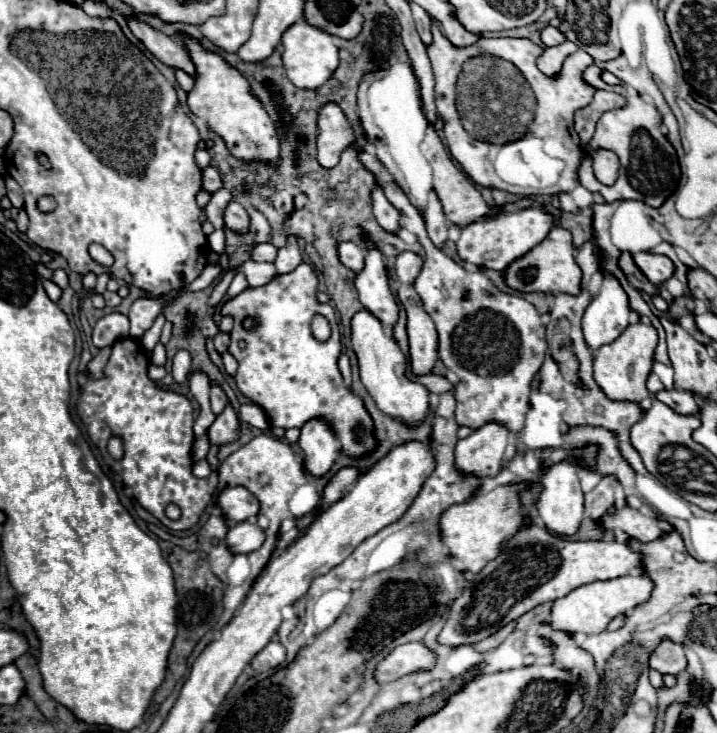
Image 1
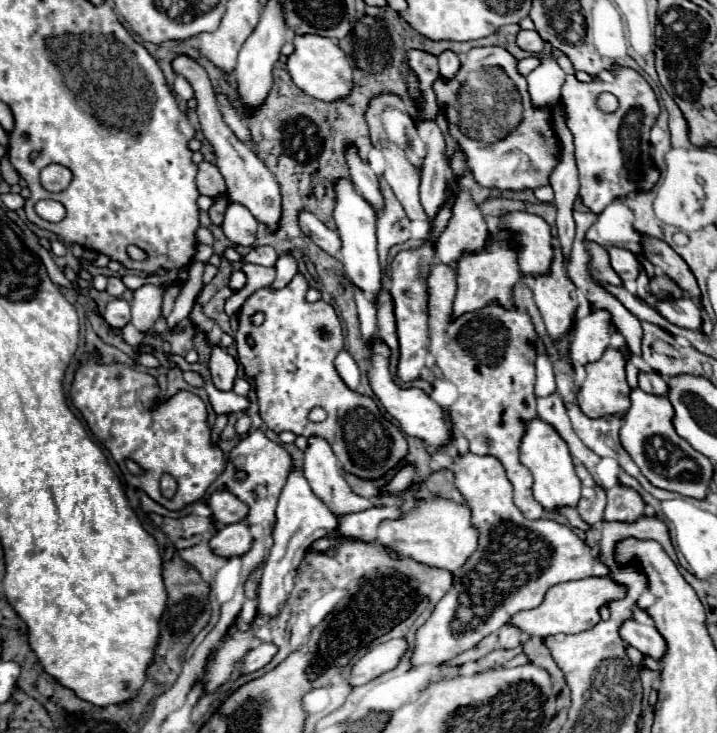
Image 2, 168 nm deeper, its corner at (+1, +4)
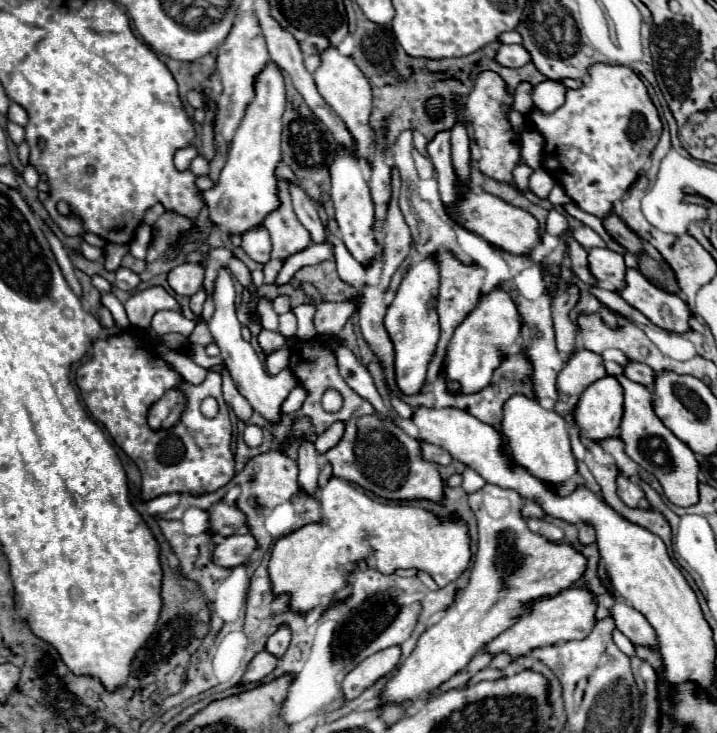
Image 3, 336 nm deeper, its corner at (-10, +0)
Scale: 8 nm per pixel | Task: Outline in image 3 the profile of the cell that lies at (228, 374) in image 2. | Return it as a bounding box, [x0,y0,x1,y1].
[208,268,298,424]

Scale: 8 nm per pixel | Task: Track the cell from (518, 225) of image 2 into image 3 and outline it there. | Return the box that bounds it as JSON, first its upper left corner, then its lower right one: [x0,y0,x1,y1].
[428,132,540,254]

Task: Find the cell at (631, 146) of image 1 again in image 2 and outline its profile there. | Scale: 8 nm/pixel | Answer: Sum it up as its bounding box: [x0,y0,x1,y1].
[561,66,661,214]

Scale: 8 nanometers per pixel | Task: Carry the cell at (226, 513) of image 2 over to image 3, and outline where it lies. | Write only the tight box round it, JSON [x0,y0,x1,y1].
[208,502,246,538]

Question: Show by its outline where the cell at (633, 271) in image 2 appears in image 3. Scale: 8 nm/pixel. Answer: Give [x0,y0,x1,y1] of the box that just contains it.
[588,248,626,290]

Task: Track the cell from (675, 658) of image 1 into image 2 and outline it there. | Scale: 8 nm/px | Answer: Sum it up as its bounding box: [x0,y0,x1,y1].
[621,620,667,660]

